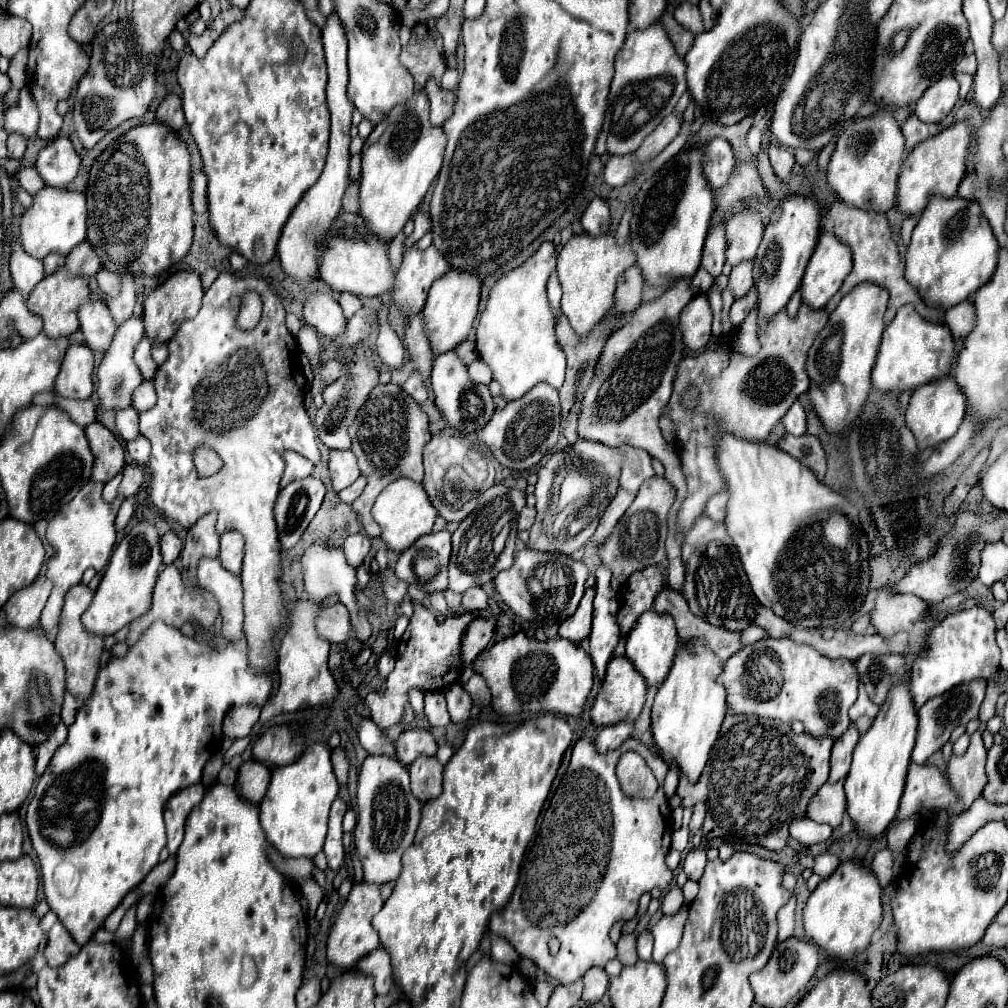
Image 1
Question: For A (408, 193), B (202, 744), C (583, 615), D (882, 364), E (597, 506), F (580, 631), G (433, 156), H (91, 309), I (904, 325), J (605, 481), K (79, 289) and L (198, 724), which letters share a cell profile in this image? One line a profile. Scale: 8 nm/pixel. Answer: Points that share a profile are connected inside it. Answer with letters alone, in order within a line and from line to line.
A G
B L
C F
D I
E J
H
K

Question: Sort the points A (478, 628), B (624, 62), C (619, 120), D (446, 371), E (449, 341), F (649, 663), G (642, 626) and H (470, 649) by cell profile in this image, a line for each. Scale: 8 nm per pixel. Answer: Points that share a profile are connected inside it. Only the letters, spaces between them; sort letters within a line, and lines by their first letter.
A H
B C
D
E
F G

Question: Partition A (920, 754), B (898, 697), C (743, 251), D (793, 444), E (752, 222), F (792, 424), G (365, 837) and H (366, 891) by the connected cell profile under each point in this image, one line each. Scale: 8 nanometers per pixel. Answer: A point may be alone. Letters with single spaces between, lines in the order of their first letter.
A
B
C E
D
F
G
H

